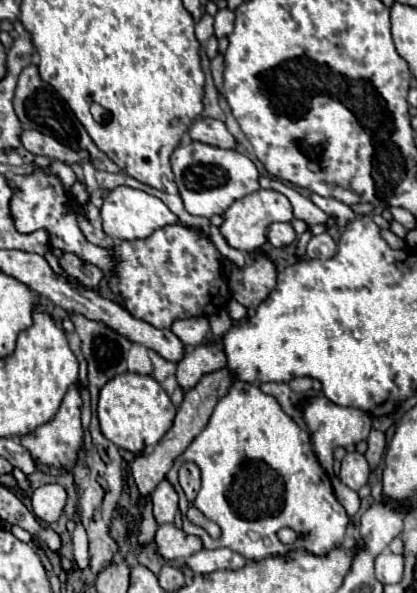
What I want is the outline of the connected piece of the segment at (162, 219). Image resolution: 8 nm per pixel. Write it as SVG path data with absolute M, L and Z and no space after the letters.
M117 186L111 190L101 206L101 218L103 218L103 230L113 240L139 240L151 236L155 230L167 226L167 224L183 224L159 198L145 194L143 190L133 190L127 186Z

